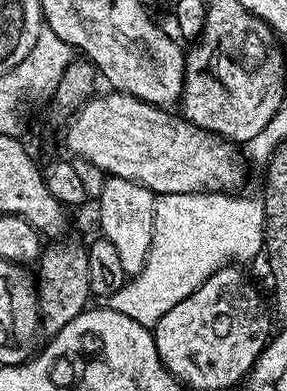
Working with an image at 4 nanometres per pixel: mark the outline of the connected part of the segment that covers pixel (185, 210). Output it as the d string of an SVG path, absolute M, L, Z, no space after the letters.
M195 191L159 196L146 265L136 276L129 278L124 287L118 289L118 293L110 296L106 301L107 306L113 307L118 313L126 313L126 317L134 317L134 321L151 328L163 315L170 313L174 305L197 291L216 271L240 261L236 259L252 259L256 254L261 254L264 251L264 204L259 198L251 199L248 195L240 194L244 193Z

